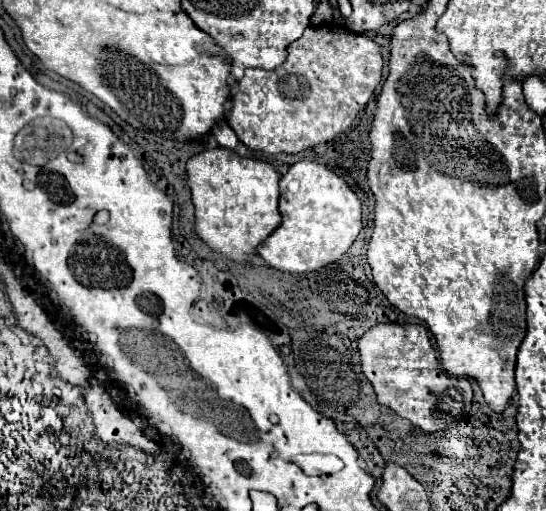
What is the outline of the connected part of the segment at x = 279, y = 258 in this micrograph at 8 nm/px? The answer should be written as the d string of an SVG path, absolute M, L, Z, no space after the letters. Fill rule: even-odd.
M301 160L279 182L281 224L259 246L257 254L271 266L289 274L319 270L341 258L361 230L361 202L349 184L327 166Z

